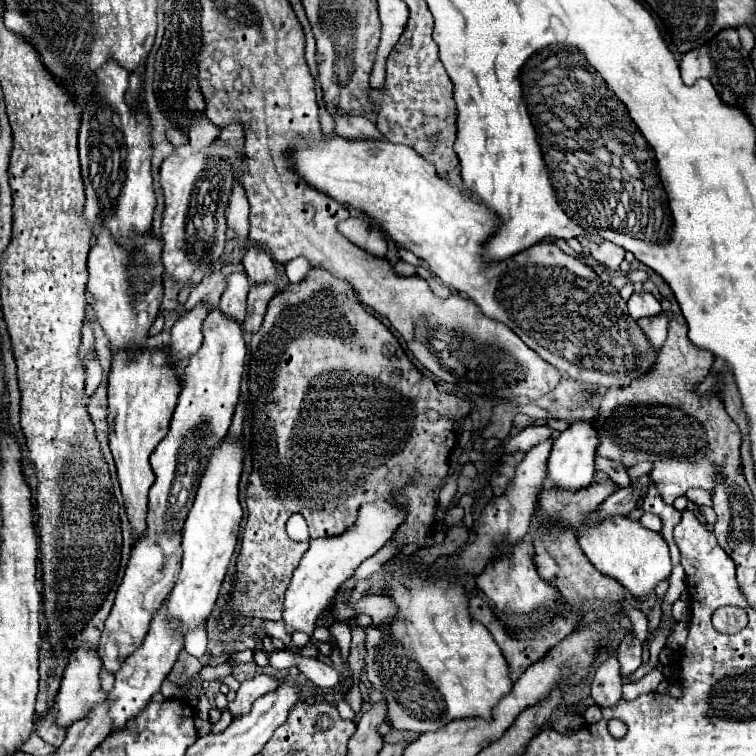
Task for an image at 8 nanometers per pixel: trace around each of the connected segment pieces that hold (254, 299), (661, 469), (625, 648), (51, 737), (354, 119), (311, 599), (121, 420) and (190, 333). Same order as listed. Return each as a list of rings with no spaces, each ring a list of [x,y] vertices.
[[[254,285],[254,287],[250,287],[248,307],[246,307],[246,319],[242,323],[242,329],[246,333],[256,333],[260,329],[264,313],[266,313],[266,307],[268,307],[270,299],[274,297],[274,293],[276,291],[270,285]]]
[[[660,461],[654,463],[648,477],[668,505],[692,487],[702,487],[706,491],[714,487],[714,467],[708,461]]]
[[[632,633],[626,635],[618,647],[618,663],[622,677],[632,675],[642,663],[642,643]]]
[[[50,709],[44,719],[36,721],[36,731],[46,743],[52,743],[52,745],[60,745],[64,741],[64,737],[66,737],[66,729],[58,727],[54,723],[54,709]]]
[[[330,109],[330,115],[334,119],[334,131],[342,137],[348,139],[382,139],[380,131],[372,121],[360,115],[348,115],[348,113],[338,113],[336,109]]]
[[[376,501],[362,505],[358,513],[358,523],[348,531],[344,531],[342,535],[312,541],[300,565],[294,569],[294,575],[284,593],[282,621],[286,625],[286,631],[288,633],[304,631],[306,635],[312,635],[312,631],[316,629],[318,615],[326,611],[326,607],[330,607],[330,601],[334,601],[340,585],[354,575],[356,567],[364,559],[372,557],[378,549],[386,545],[386,541],[392,537],[392,533],[398,529],[402,521],[404,513],[396,509],[396,501]]]
[[[144,349],[134,357],[126,357],[126,353],[114,353],[108,377],[108,443],[116,461],[126,515],[136,537],[142,537],[146,533],[148,491],[156,479],[148,457],[168,433],[178,391],[178,377],[166,359],[166,349]]]
[[[198,305],[176,321],[168,345],[168,357],[172,363],[198,351],[198,347],[202,345],[202,321],[208,313],[210,309],[206,305]]]

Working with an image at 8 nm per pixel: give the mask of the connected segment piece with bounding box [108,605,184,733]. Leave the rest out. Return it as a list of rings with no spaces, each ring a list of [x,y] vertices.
[[[162,605],[162,609],[152,619],[150,631],[148,631],[142,647],[138,651],[134,651],[114,675],[116,683],[114,683],[112,691],[108,693],[108,715],[112,717],[112,733],[122,731],[122,727],[126,727],[126,723],[130,719],[134,719],[136,715],[140,715],[146,709],[152,695],[160,691],[160,685],[166,679],[166,675],[170,673],[182,647],[184,647],[184,641],[178,635],[174,635],[172,625],[166,619],[166,605]]]

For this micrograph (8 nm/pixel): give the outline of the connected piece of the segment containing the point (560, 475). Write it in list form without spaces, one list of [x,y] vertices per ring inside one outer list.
[[[572,423],[566,431],[560,433],[560,437],[554,439],[552,453],[548,459],[548,481],[560,489],[560,491],[582,491],[592,485],[594,481],[594,455],[596,455],[598,439],[590,423]]]

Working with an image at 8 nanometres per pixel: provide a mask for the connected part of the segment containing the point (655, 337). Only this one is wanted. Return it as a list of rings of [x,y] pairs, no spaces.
[[[660,313],[656,317],[638,319],[638,325],[642,327],[642,333],[646,335],[650,347],[652,349],[660,349],[662,343],[666,341],[666,333],[668,333],[668,319],[666,319],[666,315]]]

